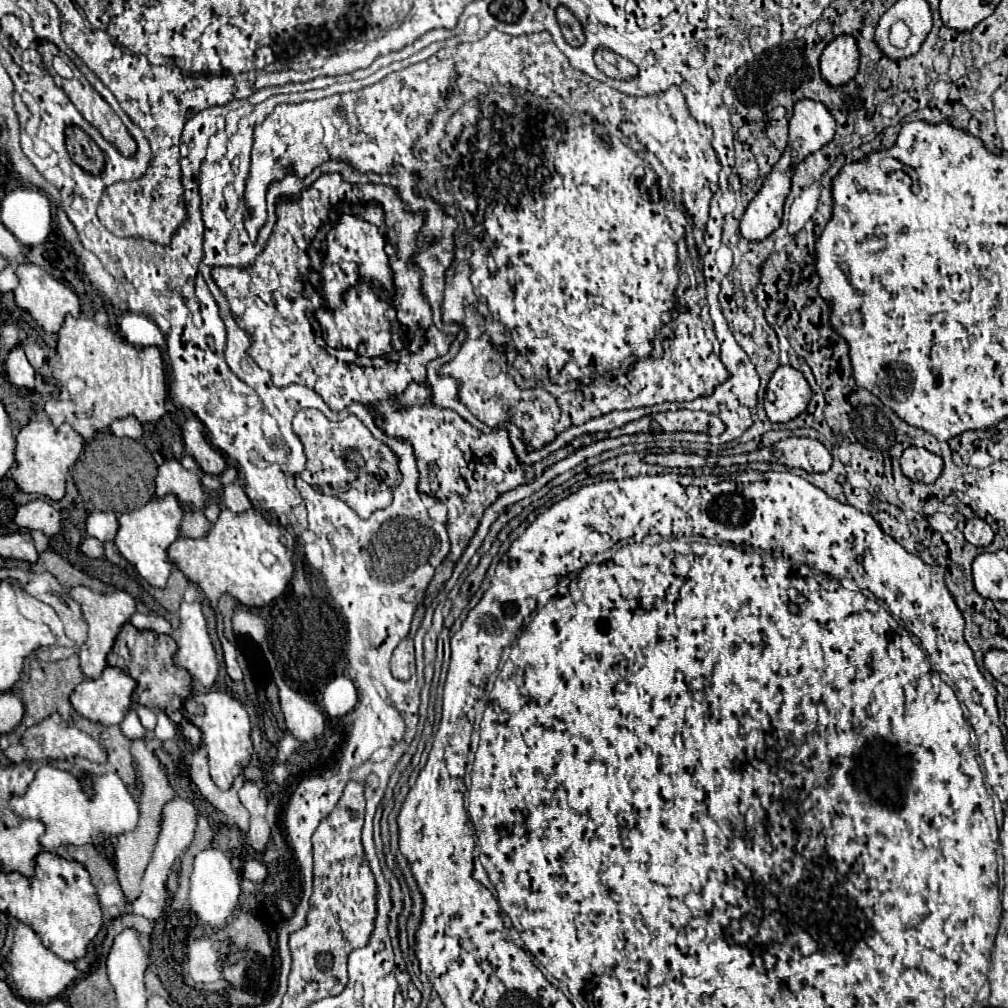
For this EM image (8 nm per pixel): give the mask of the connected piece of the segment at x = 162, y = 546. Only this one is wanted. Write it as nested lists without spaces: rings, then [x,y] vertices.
[[[166,494],[162,500],[152,498],[146,506],[132,510],[128,514],[122,514],[120,520],[120,530],[116,534],[114,544],[118,546],[120,554],[132,562],[138,570],[138,574],[148,580],[156,588],[164,588],[166,580],[172,570],[172,562],[168,558],[168,548],[176,538],[180,536],[180,524],[184,518],[184,510],[180,506],[180,500],[174,494]]]

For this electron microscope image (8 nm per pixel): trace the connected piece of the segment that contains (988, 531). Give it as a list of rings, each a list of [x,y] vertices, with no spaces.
[[[974,518],[974,520],[966,522],[964,536],[966,536],[966,540],[972,546],[980,546],[980,548],[988,548],[992,544],[992,540],[994,540],[992,528],[984,520],[980,520],[980,518]]]

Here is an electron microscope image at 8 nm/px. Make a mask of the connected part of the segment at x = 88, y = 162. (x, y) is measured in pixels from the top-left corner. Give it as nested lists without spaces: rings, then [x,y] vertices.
[[[70,126],[66,128],[66,148],[68,154],[72,156],[72,160],[86,170],[92,176],[98,176],[104,172],[106,166],[106,156],[104,152],[98,148],[98,144],[78,126]]]

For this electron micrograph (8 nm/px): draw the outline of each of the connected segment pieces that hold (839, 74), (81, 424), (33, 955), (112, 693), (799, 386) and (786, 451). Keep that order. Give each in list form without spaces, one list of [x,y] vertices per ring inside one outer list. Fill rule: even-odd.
[[[840,36],[832,40],[820,56],[822,78],[830,86],[848,84],[858,72],[858,58],[860,58],[860,52],[852,36]]]
[[[68,316],[58,332],[60,368],[54,370],[54,378],[60,390],[66,388],[70,378],[84,380],[84,390],[76,396],[60,394],[54,406],[44,406],[54,426],[68,422],[84,440],[94,436],[94,430],[112,424],[118,418],[136,416],[142,424],[154,422],[164,416],[166,380],[160,349],[156,346],[140,348],[124,342],[122,336],[114,334],[106,326],[98,326],[90,318]]]
[[[18,924],[14,930],[10,964],[12,964],[12,978],[16,992],[30,1002],[50,1002],[58,998],[80,976],[80,970],[72,962],[66,962],[56,954],[52,954],[50,950],[46,950],[44,944],[40,942],[40,936],[26,924]]]
[[[108,666],[100,678],[96,680],[82,680],[74,692],[70,694],[70,702],[74,706],[74,710],[84,716],[90,722],[98,722],[102,726],[112,726],[112,724],[120,724],[132,704],[132,690],[136,688],[136,680],[130,678],[128,674],[124,674],[122,670],[116,670],[114,666]]]
[[[778,366],[772,374],[764,398],[766,414],[772,422],[790,422],[800,416],[810,402],[806,378],[792,366]]]
[[[796,436],[780,440],[770,448],[752,452],[748,458],[750,462],[764,460],[772,464],[784,464],[788,468],[802,468],[810,474],[828,472],[832,466],[832,456],[822,442],[814,438],[796,438]]]

